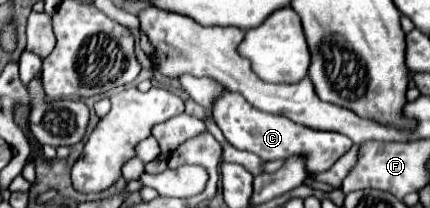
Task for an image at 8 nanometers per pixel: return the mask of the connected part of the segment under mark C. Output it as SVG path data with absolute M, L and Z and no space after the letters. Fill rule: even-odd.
M222 90L220 96L212 104L212 116L218 128L222 130L224 138L238 150L248 150L258 154L262 160L284 160L290 154L304 154L306 160L306 170L308 174L312 172L324 172L328 170L342 154L346 154L352 148L350 138L338 134L338 132L322 132L322 130L310 130L306 126L294 124L288 118L274 116L268 112L260 112L250 102L242 98L238 92Z

